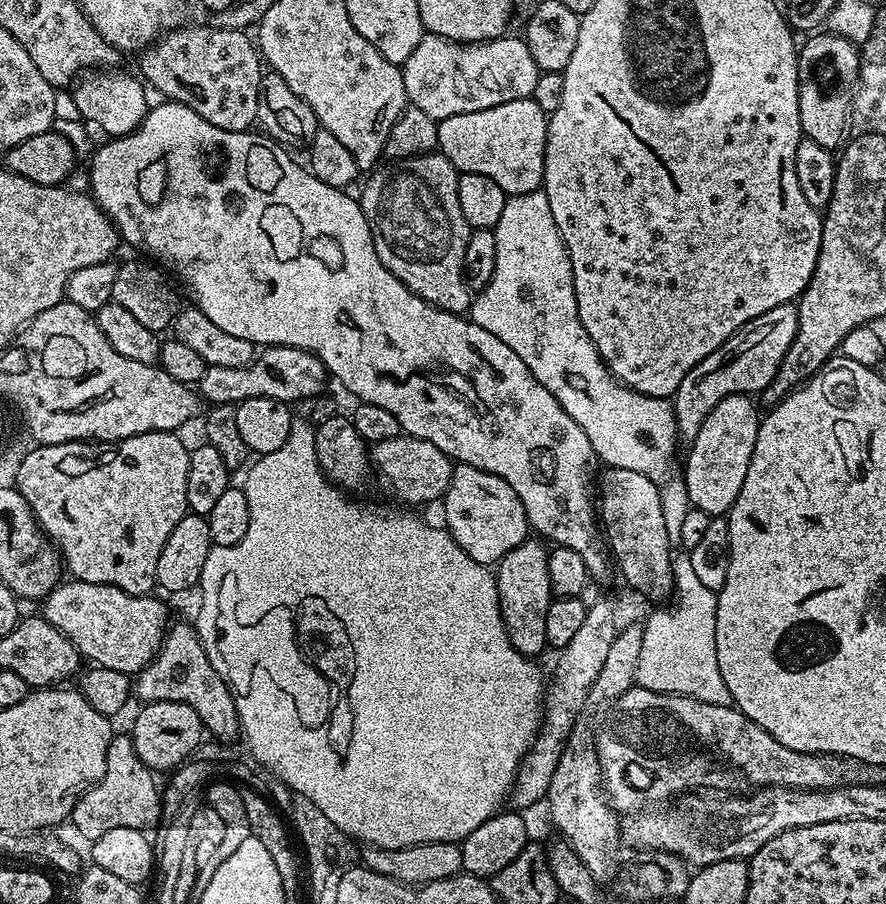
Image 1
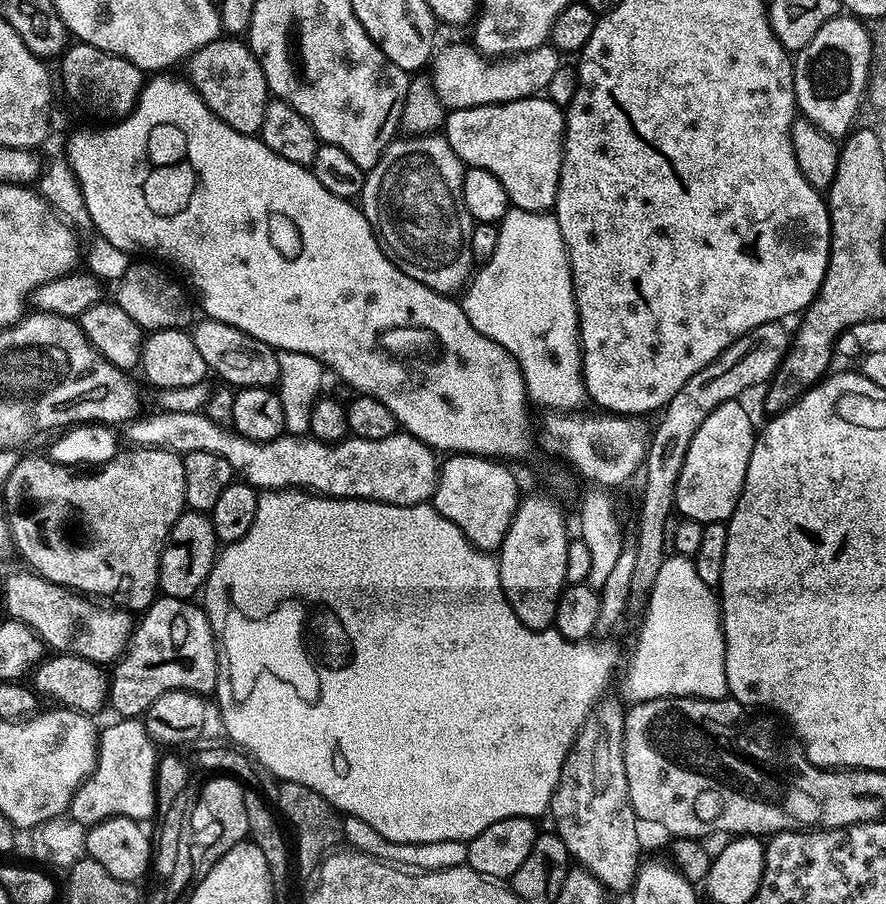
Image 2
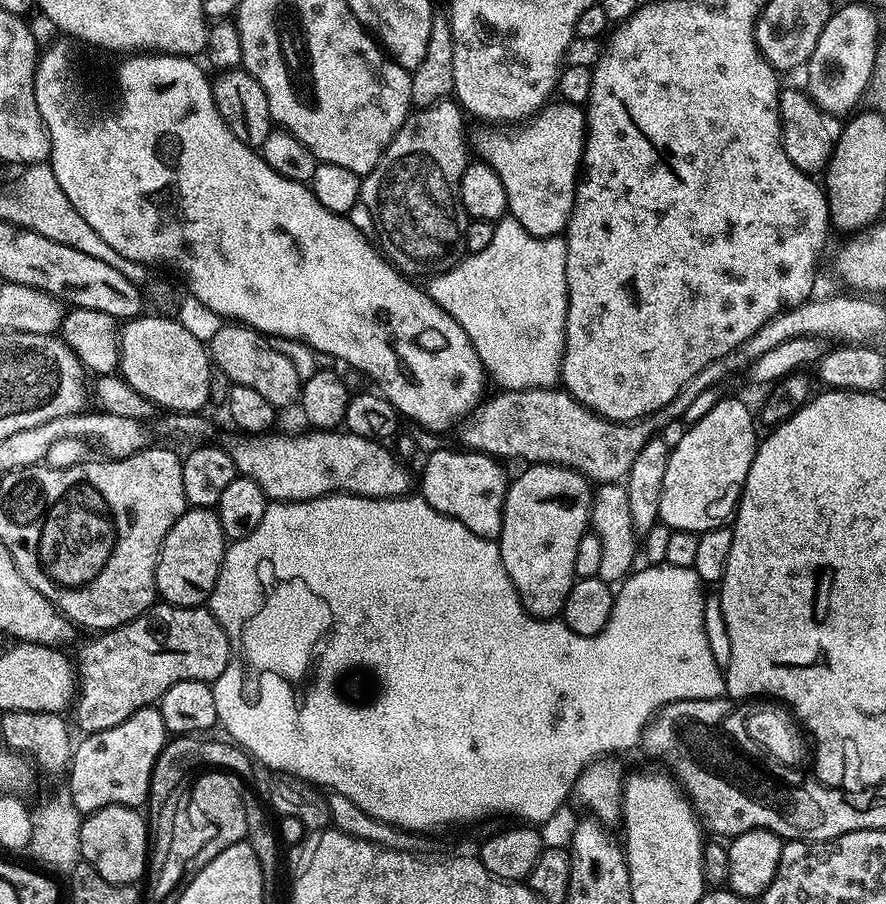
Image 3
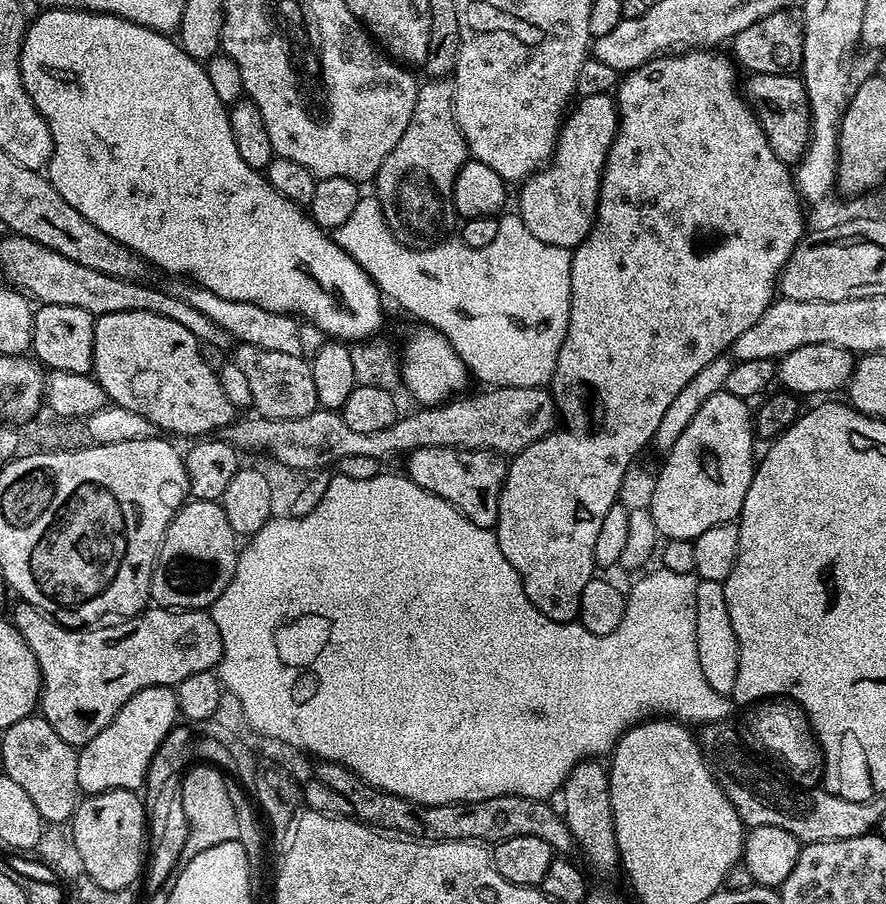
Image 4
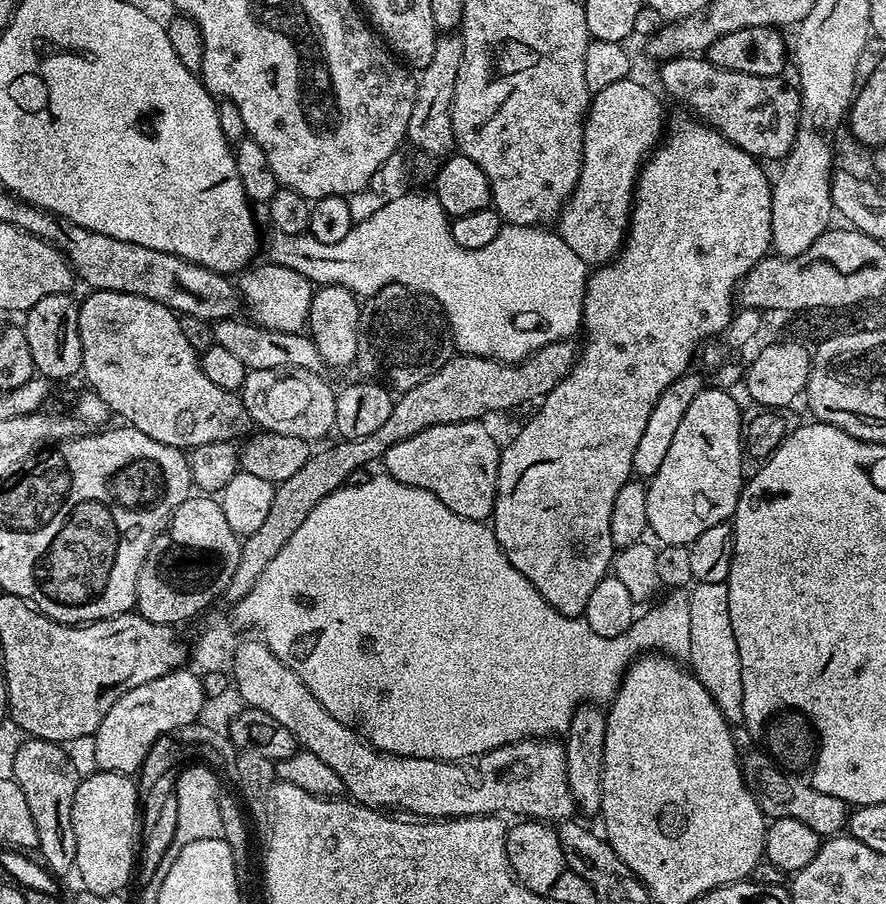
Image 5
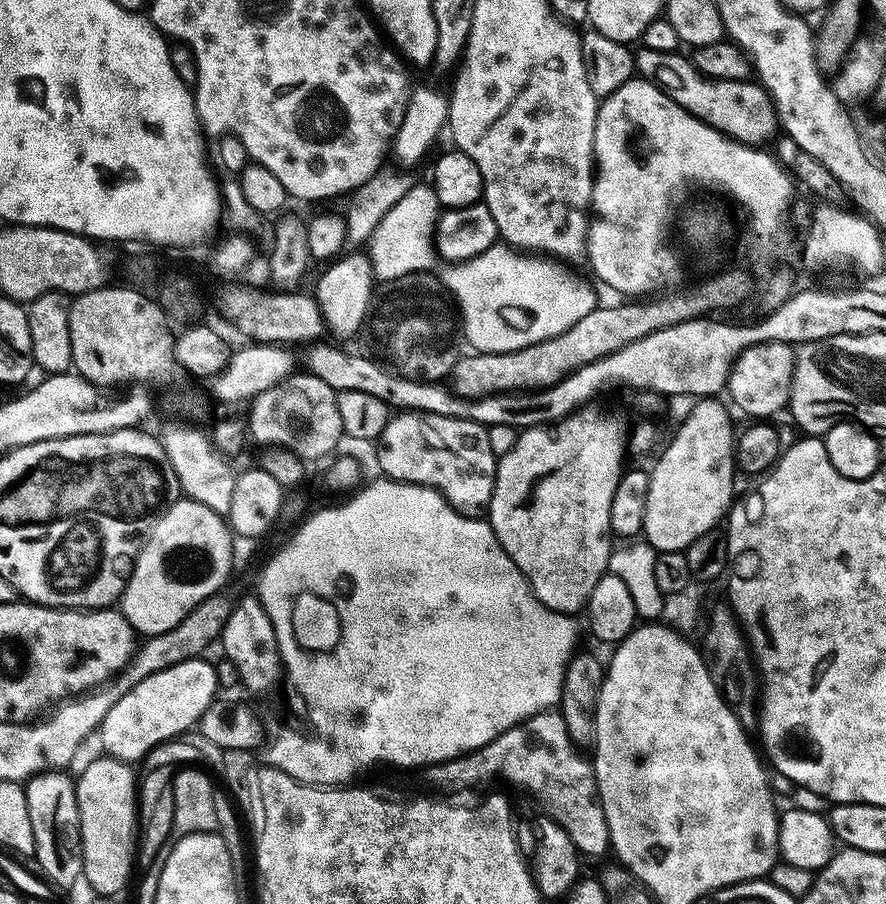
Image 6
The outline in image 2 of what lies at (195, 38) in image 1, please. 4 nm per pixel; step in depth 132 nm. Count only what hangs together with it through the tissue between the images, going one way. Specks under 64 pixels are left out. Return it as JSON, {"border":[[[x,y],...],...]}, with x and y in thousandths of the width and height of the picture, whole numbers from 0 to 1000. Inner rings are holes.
{"border":[[[245,42],[220,58],[216,71],[214,92],[238,124],[269,148],[289,150],[300,131],[305,103],[300,82],[296,82],[296,73],[279,48],[271,42]]]}

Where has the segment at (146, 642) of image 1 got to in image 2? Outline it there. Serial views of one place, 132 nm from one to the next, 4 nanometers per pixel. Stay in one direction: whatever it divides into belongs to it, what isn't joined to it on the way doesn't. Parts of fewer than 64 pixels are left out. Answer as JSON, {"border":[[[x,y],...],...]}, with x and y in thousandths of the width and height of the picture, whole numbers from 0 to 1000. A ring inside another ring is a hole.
{"border":[[[35,631],[26,632],[14,633],[5,642],[5,673],[12,685],[30,690],[63,723],[91,726],[114,737],[125,736],[140,725],[151,694],[143,676],[130,670],[107,673],[100,660],[65,648]]]}

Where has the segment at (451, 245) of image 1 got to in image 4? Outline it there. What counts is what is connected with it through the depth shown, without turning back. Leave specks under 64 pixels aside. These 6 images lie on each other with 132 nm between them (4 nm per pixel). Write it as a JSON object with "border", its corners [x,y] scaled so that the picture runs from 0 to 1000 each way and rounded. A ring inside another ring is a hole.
{"border":[[[488,86],[470,98],[467,126],[449,162],[436,170],[436,179],[422,196],[422,216],[433,233],[433,246],[447,264],[465,272],[498,269],[516,251],[510,222],[512,197],[529,177],[528,159],[515,134],[515,100],[506,86]],[[483,92],[483,93],[479,93]],[[506,257],[506,258],[505,258]]]}

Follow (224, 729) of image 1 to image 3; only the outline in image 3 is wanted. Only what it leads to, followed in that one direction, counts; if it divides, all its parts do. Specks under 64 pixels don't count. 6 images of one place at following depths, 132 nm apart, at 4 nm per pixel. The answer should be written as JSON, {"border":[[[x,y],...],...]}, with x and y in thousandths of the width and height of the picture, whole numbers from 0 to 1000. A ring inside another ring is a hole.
{"border":[[[177,666],[163,680],[105,704],[84,735],[88,744],[86,801],[95,812],[124,808],[147,790],[175,780],[196,754],[244,753],[262,726],[251,692],[230,670],[198,673]]]}

